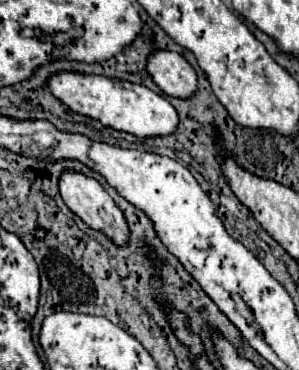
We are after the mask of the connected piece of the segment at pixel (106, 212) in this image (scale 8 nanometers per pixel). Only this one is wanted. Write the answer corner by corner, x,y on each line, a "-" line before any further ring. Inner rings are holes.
63,171
61,177
59,177
59,191
61,191
61,197
65,201
65,205
75,213
79,215
89,227
93,229
99,229
103,231
107,237
111,237
119,247
125,245
127,237
129,237
129,229
127,229
127,221
121,213
121,209
115,205
115,201
109,197
109,193
103,189
103,185
81,173
81,171

